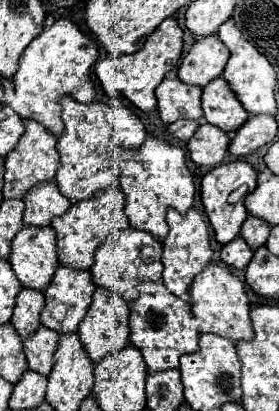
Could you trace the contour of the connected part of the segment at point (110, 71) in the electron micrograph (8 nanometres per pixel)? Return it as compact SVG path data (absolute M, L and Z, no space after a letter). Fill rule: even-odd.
M167 18L157 26L153 34L147 36L141 50L127 56L105 56L95 64L95 74L103 82L109 96L113 94L113 90L121 92L137 108L149 112L149 110L155 110L157 106L155 88L161 84L165 74L179 64L181 48L183 48L183 30L179 28L179 22L175 18Z

